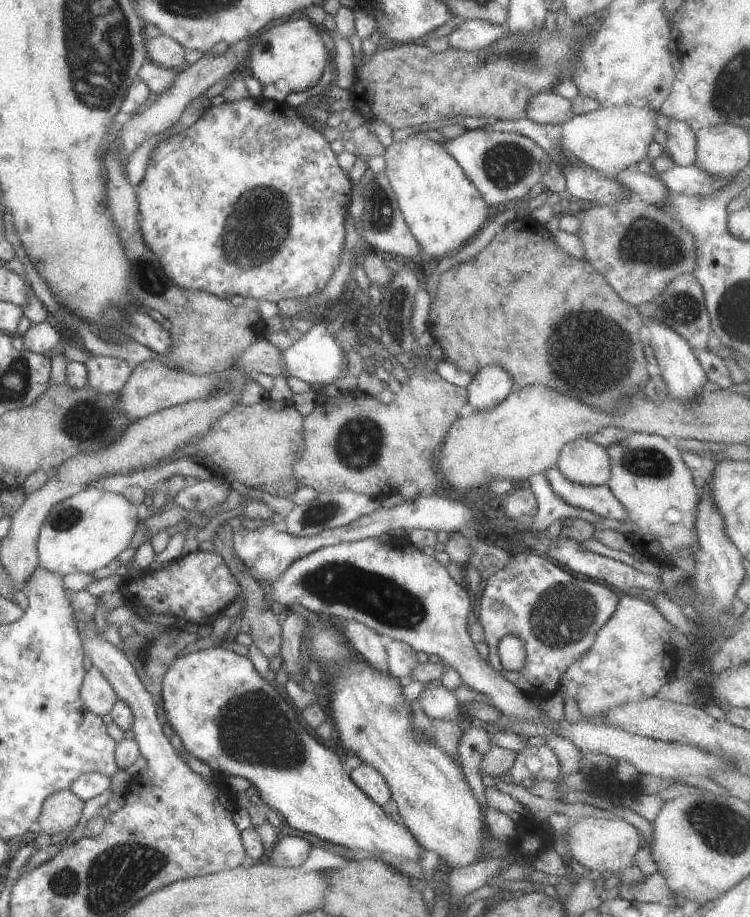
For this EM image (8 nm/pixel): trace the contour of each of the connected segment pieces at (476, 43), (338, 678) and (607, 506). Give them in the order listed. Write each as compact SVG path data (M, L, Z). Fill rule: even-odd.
M465 19L447 34L448 46L457 50L478 51L507 34L504 24Z
M303 613L306 615L304 618L306 626L302 629L302 640L304 636L307 636L307 640L309 640L307 644L308 657L309 659L313 658L314 661L325 660L325 662L317 662L317 664L329 678L329 682L325 682L325 684L327 684L327 691L330 692L328 705L331 714L328 718L333 726L333 735L339 738L345 748L351 750L362 763L368 764L381 774L389 787L390 799L397 806L401 824L413 835L421 849L433 850L437 854L439 863L444 868L464 867L475 861L487 859L483 851L483 846L485 846L483 842L492 836L484 821L482 809L465 782L460 766L412 726L410 703L403 702L401 694L404 682L399 682L389 674L386 676L381 674L357 652L353 656L351 654L353 648L347 648L345 644L341 644L339 632L333 626L325 626L321 620L318 620L319 615Z
M555 466L544 470L543 475L547 479L549 488L566 504L589 510L589 512L606 519L619 522L624 519L623 507L611 494L606 484L583 486L570 483L558 473Z

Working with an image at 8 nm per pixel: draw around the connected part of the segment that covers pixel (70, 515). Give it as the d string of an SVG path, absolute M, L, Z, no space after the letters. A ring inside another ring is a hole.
M88 486L75 494L60 500L45 517L35 543L38 566L62 577L67 573L87 573L105 566L125 550L137 530L136 505L123 495Z

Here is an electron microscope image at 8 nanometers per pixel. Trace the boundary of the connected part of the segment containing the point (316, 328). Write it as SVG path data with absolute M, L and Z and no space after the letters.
M326 324L305 326L295 342L285 350L280 350L280 363L283 376L298 378L318 387L329 383L338 383L342 374L342 367L346 366L346 357L343 350L335 343L335 339L326 331Z

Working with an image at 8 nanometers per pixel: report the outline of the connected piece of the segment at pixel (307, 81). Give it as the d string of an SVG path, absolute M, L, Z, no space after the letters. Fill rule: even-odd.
M284 18L277 22L272 22L255 35L251 36L250 49L248 52L247 68L249 72L258 80L261 87L273 86L279 88L279 96L287 96L291 92L301 92L314 86L325 70L325 65L330 63L329 54L325 49L325 43L319 35L320 26L309 21L307 18Z

